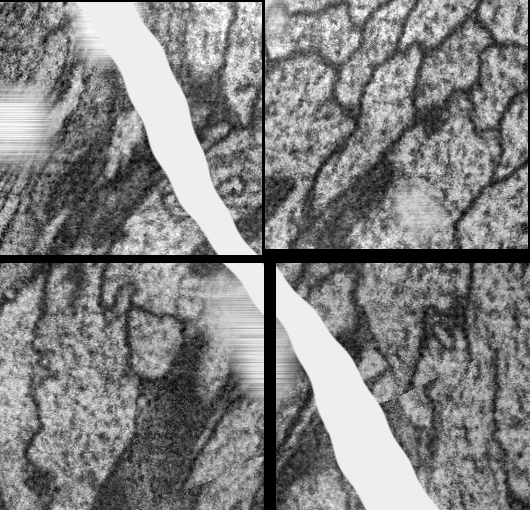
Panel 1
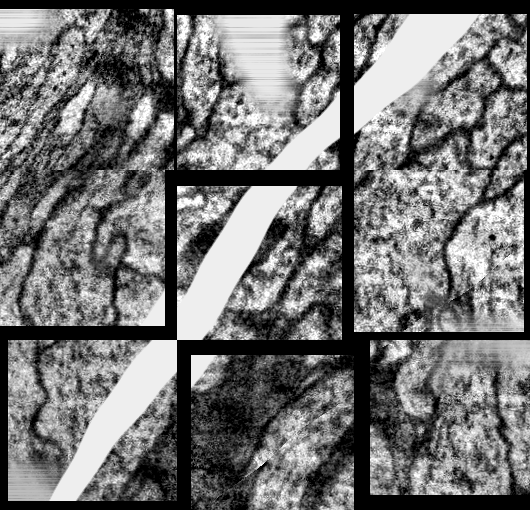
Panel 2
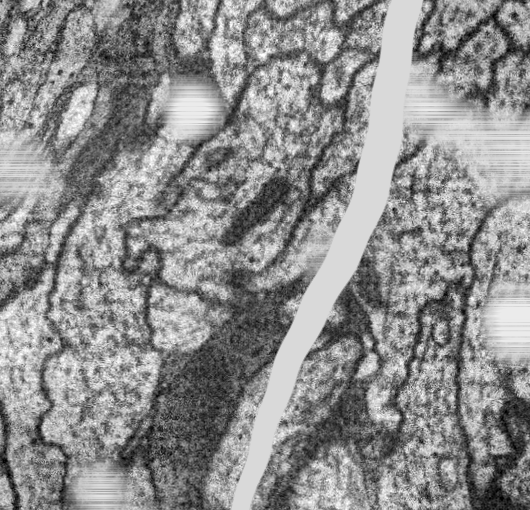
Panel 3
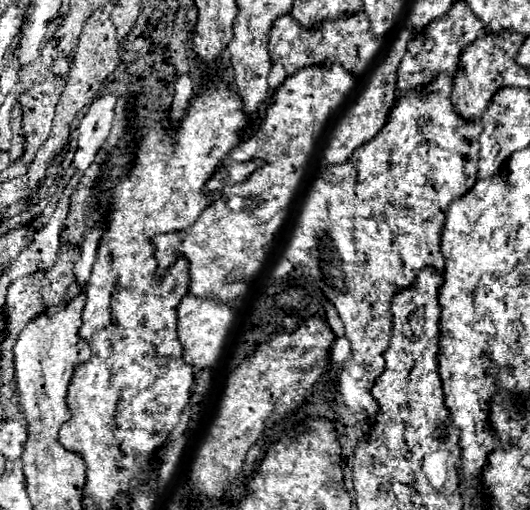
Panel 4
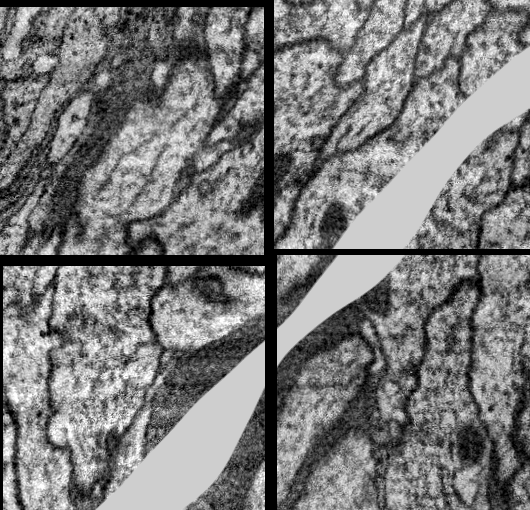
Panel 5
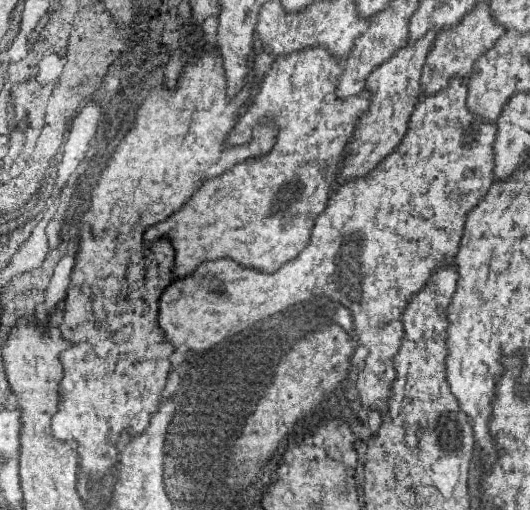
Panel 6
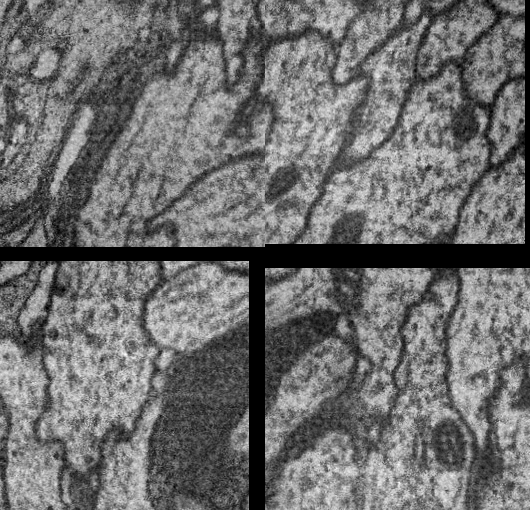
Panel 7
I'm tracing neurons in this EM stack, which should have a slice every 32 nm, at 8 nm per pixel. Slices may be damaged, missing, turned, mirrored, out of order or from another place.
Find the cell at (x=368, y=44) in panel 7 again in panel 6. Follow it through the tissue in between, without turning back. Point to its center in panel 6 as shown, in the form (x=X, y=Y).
(x=387, y=32)

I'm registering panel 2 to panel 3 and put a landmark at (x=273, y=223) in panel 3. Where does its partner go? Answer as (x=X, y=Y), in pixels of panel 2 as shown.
(x=274, y=262)

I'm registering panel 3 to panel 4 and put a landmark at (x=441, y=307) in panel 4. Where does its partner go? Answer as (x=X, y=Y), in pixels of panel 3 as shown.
(x=464, y=317)

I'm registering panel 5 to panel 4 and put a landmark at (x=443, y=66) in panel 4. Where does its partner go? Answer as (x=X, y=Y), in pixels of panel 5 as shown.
(x=453, y=53)

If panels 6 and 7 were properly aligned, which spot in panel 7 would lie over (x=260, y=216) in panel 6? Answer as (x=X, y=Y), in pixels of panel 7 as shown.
(x=260, y=208)

